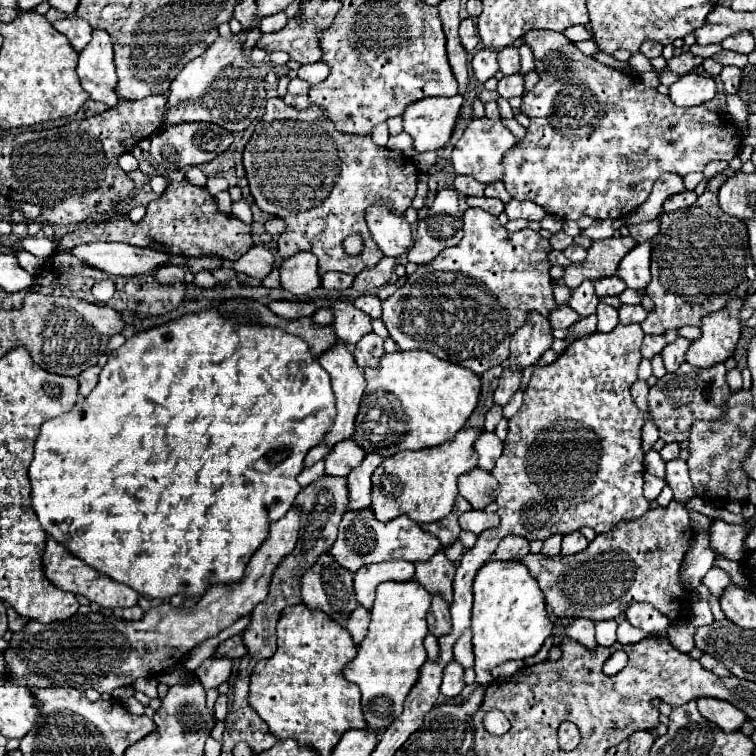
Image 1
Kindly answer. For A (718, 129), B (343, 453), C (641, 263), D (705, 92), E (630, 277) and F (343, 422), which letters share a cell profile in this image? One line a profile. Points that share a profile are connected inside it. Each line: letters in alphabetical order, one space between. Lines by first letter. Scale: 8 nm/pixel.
A
B
C E
D
F

